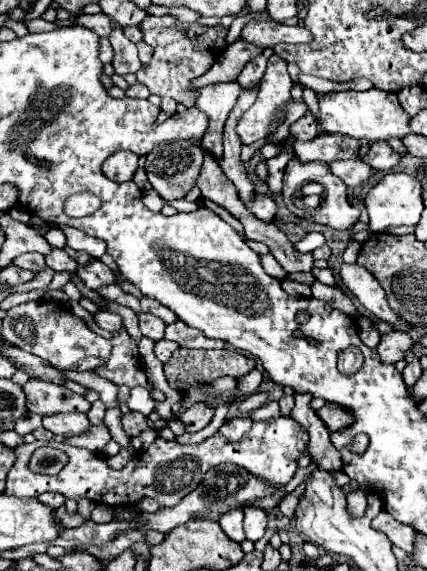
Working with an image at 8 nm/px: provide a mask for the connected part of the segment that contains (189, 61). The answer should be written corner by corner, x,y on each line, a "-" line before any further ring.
146,16
140,22
140,28
144,32
144,42
154,48
154,56
150,64
146,64
140,72
136,72
138,82
144,84
150,90
150,94
170,96
188,108
194,106
198,92
190,90
190,82
202,76
206,70
210,70
210,66
214,64
214,60
220,56
220,52
226,46
224,38
228,30
220,26
206,28
200,24
188,24
172,16
160,16
160,18

